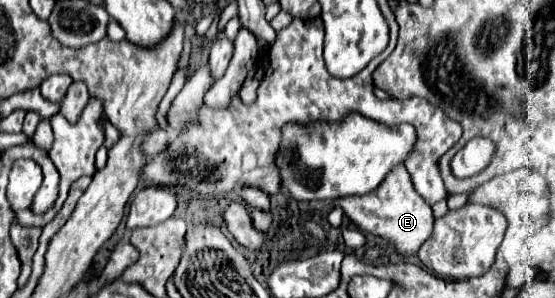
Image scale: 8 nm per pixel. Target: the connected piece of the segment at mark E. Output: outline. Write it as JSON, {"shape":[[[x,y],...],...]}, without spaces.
{"shape":[[[397,165],[385,181],[379,185],[379,189],[371,191],[369,195],[363,197],[343,197],[337,201],[345,215],[363,231],[373,233],[393,245],[393,249],[403,255],[411,257],[417,255],[419,247],[431,237],[433,231],[433,211],[431,207],[423,201],[421,195],[415,193],[411,177],[403,165]]]}

